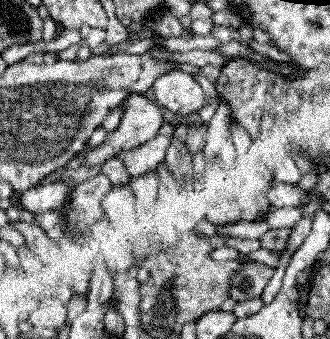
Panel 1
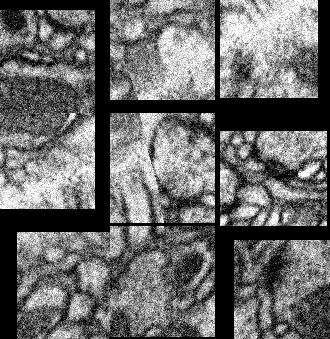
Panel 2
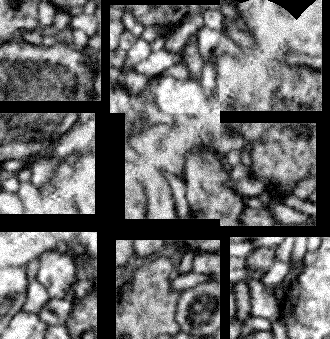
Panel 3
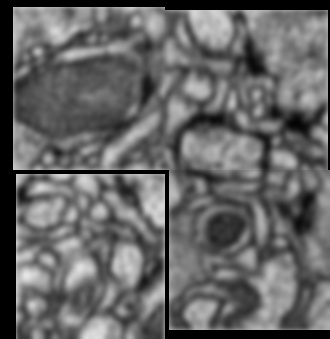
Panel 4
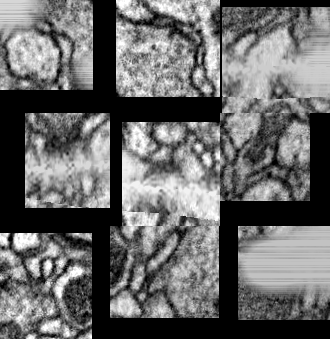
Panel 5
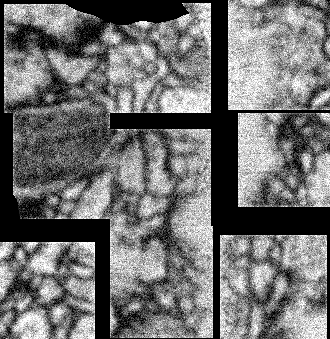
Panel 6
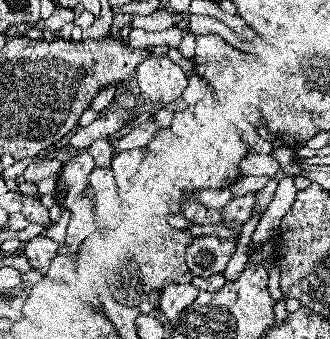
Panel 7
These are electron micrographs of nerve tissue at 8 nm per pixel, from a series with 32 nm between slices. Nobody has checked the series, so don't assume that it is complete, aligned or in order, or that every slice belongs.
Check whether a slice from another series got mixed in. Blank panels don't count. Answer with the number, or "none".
none

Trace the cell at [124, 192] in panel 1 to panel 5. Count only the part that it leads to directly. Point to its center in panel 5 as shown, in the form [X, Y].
[27, 238]

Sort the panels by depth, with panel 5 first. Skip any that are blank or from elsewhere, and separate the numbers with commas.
5, 6, 4, 3, 2, 7, 1

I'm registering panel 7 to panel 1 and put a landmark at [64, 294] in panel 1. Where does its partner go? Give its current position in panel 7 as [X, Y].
[24, 264]

